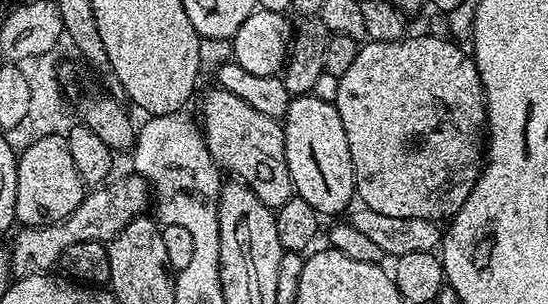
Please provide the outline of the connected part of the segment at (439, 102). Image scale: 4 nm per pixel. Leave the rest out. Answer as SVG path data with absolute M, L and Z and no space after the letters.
M413 34L406 35L404 40L396 40L395 42L375 42L369 40L362 43L355 54L355 62L351 62L347 74L338 76L338 96L336 106L339 110L339 118L343 118L343 134L347 134L347 150L351 150L351 162L353 163L353 186L355 189L355 196L364 207L375 210L375 214L387 214L390 218L427 218L434 222L444 221L446 218L451 218L463 206L463 202L467 202L467 198L471 194L471 190L475 186L477 179L481 177L481 170L483 161L487 156L487 121L485 119L485 91L481 85L481 79L477 73L477 67L473 62L473 57L468 51L465 52L457 44L452 44L449 40L444 40L441 36L413 36Z

